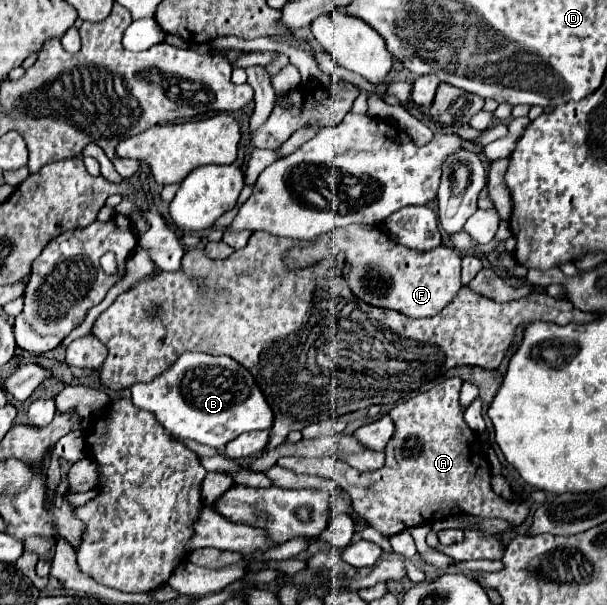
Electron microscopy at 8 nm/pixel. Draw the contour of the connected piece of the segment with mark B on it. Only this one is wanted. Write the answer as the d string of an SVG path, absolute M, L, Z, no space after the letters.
M185 352L153 382L133 384L131 400L137 408L153 412L171 436L191 438L213 448L223 448L243 432L269 430L273 422L273 412L251 372L229 356Z

